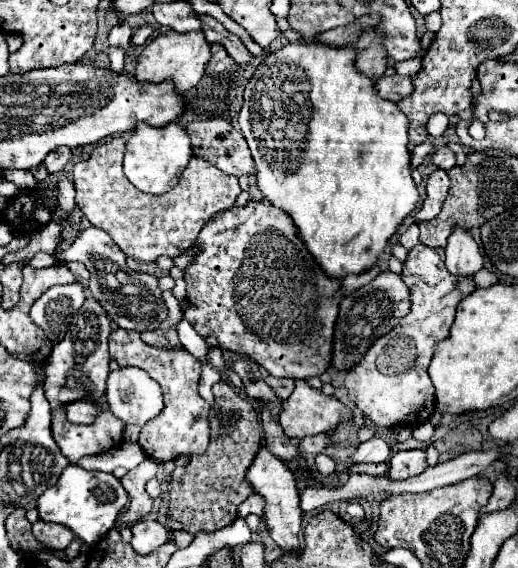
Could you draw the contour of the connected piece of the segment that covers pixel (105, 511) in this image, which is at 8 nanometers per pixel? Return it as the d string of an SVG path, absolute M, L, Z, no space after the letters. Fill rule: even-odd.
M69 466L61 474L59 482L39 496L37 510L41 520L63 524L71 528L75 536L79 536L87 546L93 546L107 536L107 532L113 528L119 512L125 508L127 502L129 494L121 486L119 478L115 478L113 474L85 470L81 466Z

